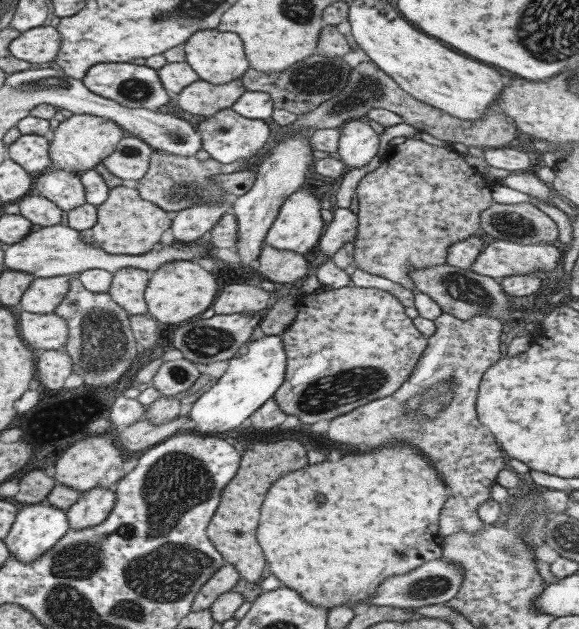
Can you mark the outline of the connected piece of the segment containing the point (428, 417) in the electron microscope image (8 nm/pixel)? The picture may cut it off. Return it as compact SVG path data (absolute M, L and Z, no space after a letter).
M441 313L433 320L435 331L426 338L427 346L423 349L411 375L391 395L358 406L355 410L336 416L329 421L325 430L325 440L341 442L347 446L370 450L381 444L394 441L415 448L421 456L427 458L427 464L435 468L439 478L447 489L446 499L439 514L438 533L442 539L455 532L477 534L485 525L477 517L477 506L491 498L491 485L497 473L506 468L503 464L504 452L496 443L491 432L476 418L476 395L483 372L495 363L501 354L498 346L504 326L500 321L487 316L475 316L469 321L461 321L450 314Z

